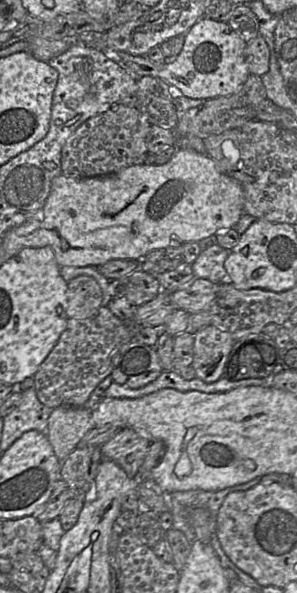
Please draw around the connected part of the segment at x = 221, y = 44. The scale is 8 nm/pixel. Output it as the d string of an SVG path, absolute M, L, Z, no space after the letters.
M201 18L186 33L180 54L172 63L154 64L146 56L132 56L124 52L103 52L122 69L138 80L151 76L164 80L171 89L193 99L213 99L237 93L250 72L244 57L247 43L227 23Z

